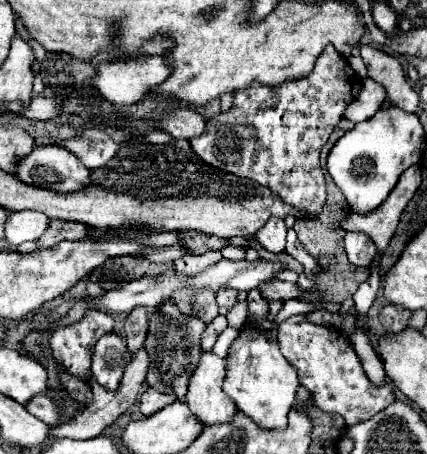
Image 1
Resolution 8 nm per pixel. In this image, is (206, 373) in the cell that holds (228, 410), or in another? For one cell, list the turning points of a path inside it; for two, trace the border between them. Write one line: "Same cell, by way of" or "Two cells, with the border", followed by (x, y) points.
Same cell, by way of (215, 394)

